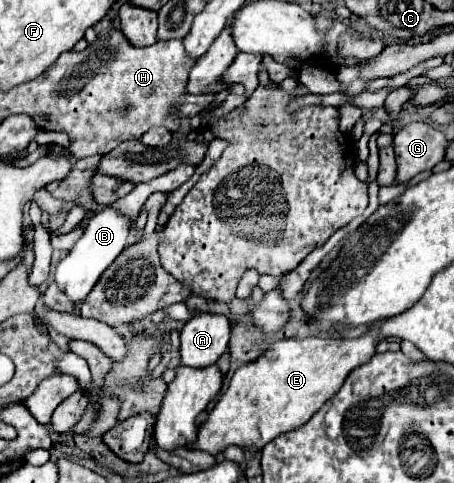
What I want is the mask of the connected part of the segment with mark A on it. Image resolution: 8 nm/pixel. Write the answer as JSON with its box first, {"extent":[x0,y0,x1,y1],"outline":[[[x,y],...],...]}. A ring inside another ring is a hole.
{"extent":[180,313,230,369],"outline":[[[200,313],[180,331],[182,365],[202,369],[214,365],[228,349],[230,321],[224,315]]]}

